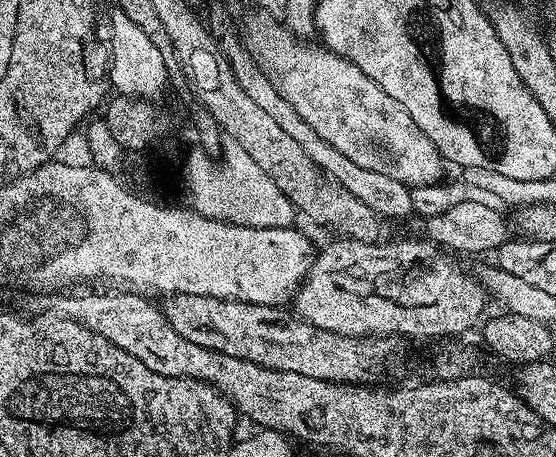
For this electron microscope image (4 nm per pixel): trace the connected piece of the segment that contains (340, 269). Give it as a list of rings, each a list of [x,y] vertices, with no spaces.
[[[347,238],[333,240],[334,242],[317,251],[309,272],[297,289],[294,295],[295,313],[314,327],[334,334],[373,337],[371,330],[354,330],[354,326],[350,326],[350,314],[354,314],[354,310],[350,310],[350,298],[354,298],[354,294],[362,298],[362,290],[366,290],[366,274],[362,274],[362,266],[358,266],[358,274],[354,274],[354,266],[350,266],[350,262],[358,258],[358,254],[354,254],[354,246],[359,242]]]

